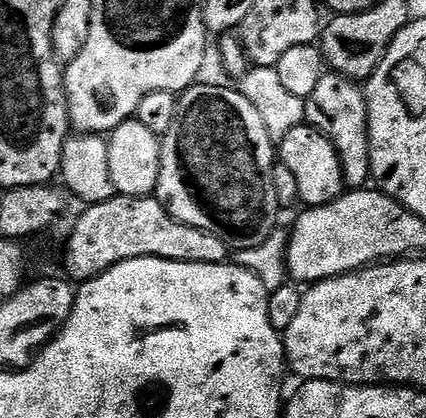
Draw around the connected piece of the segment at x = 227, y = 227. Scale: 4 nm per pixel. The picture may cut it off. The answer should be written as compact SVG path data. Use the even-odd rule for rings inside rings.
M194 83L177 97L177 110L171 127L161 142L161 166L155 194L176 221L221 239L231 251L254 249L278 228L279 206L273 190L275 146L263 127L263 119L240 88Z

